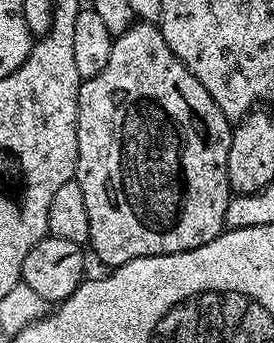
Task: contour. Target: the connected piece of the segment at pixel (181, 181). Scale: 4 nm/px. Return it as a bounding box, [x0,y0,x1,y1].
[75,23,232,267]

